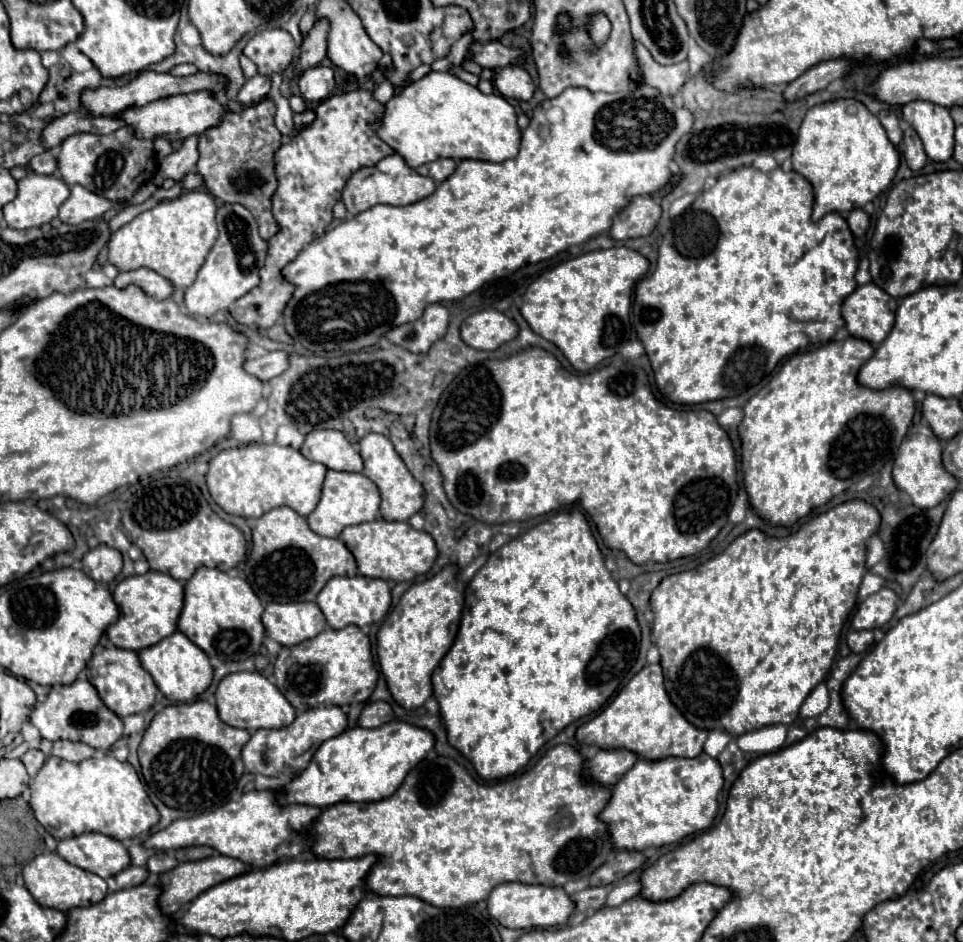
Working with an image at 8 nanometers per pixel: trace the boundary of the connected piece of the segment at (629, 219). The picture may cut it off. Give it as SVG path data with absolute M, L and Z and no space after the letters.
M635 196L631 202L613 218L609 230L611 238L627 240L649 236L661 216L661 206L651 196Z

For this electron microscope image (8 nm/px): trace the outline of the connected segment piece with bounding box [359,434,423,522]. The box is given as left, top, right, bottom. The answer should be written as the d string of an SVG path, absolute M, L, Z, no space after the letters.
M367 434L359 442L359 454L363 458L365 470L363 474L373 480L381 494L381 518L389 522L407 522L413 514L423 508L423 486L411 476L405 468L401 456L397 456L393 444L383 434Z

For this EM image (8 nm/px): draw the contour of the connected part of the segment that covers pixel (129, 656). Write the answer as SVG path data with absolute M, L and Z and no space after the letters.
M103 648L103 650L95 652L91 656L91 660L87 662L87 676L89 676L89 682L95 686L103 704L119 718L125 718L125 716L131 716L137 712L145 712L155 702L157 686L155 686L151 674L147 670L143 670L143 666L137 658L137 652L133 652L133 650Z

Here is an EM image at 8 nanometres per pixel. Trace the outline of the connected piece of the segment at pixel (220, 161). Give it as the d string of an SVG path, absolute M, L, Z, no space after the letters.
M269 98L243 112L227 112L223 122L205 130L199 136L199 162L197 172L203 176L207 190L227 202L245 206L257 220L259 234L269 240L279 232L279 224L271 212L271 198L277 190L277 174L273 154L281 146L281 132L273 124L275 102Z

